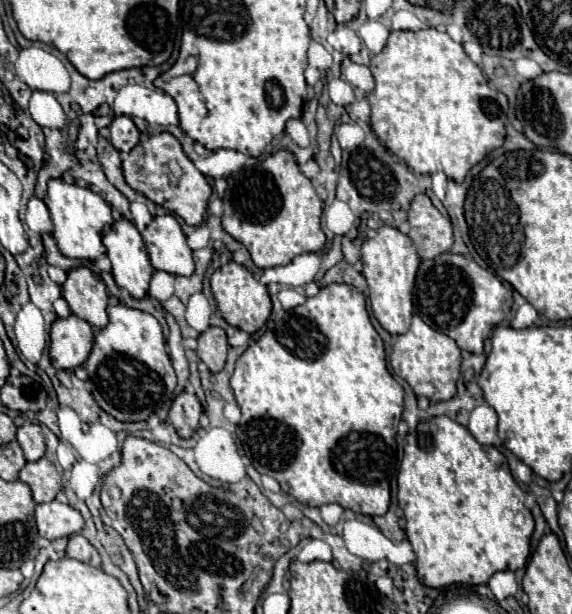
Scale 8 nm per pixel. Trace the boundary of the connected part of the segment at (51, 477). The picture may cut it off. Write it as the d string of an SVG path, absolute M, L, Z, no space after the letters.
M46 458L26 462L26 466L20 470L20 480L30 486L34 502L38 504L52 502L60 492L60 474L54 468L54 464Z

